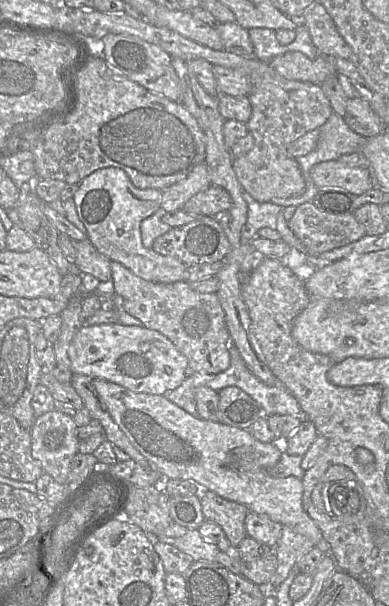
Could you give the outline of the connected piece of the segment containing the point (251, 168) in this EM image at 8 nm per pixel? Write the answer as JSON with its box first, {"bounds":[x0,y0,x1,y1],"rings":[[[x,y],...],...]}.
{"bounds":[233,75,334,203],"rings":[[[281,75],[262,77],[248,98],[252,115],[246,124],[253,135],[254,146],[249,152],[233,158],[233,169],[243,191],[261,203],[302,194],[306,184],[298,161],[288,154],[288,147],[327,121],[334,112],[329,99],[319,84],[289,80]]]}

